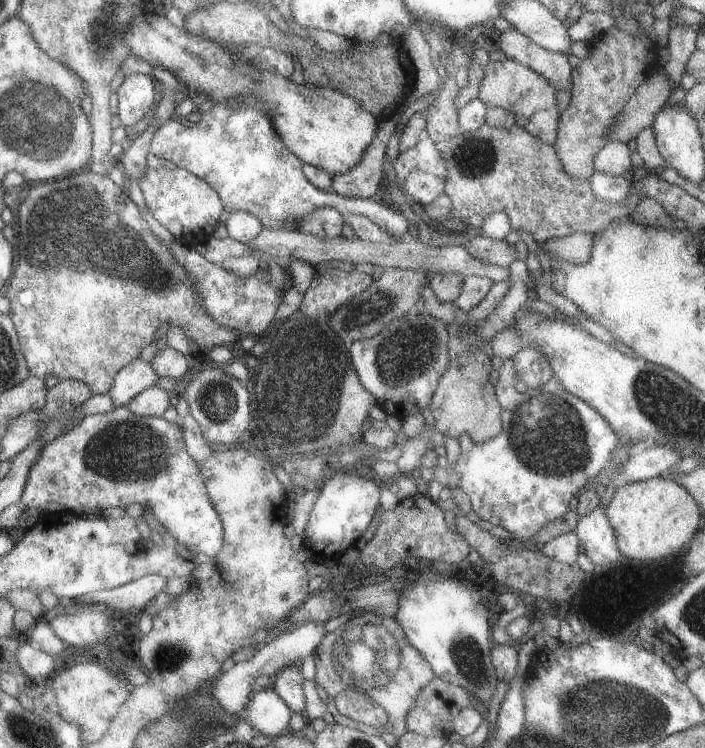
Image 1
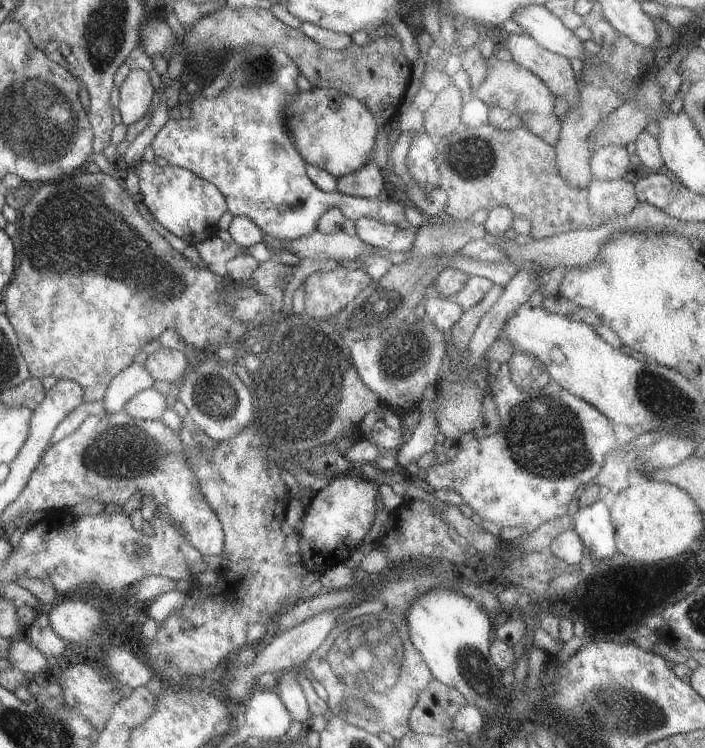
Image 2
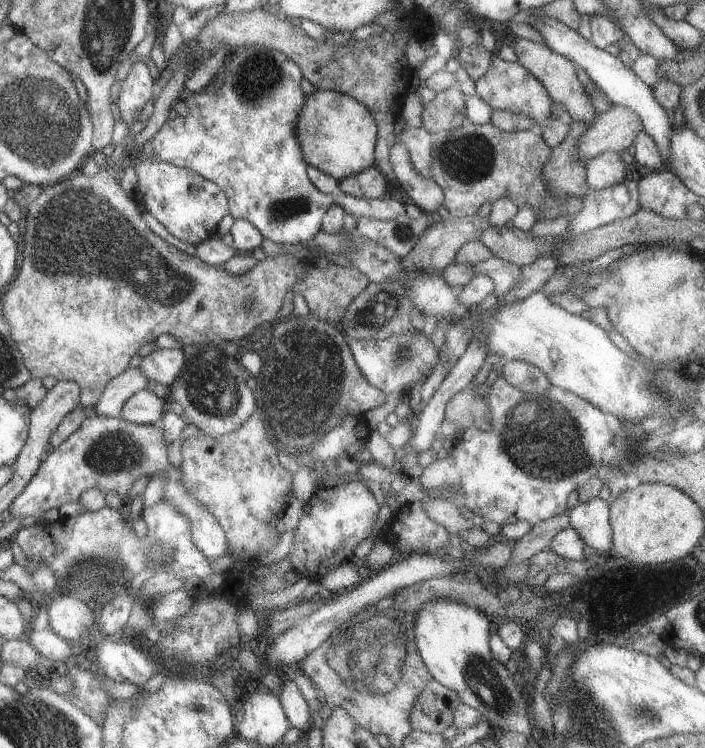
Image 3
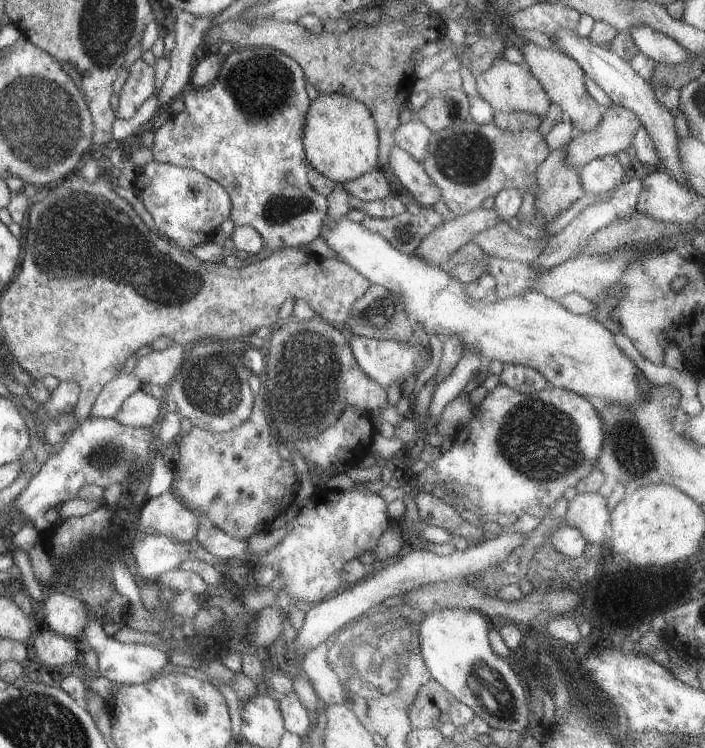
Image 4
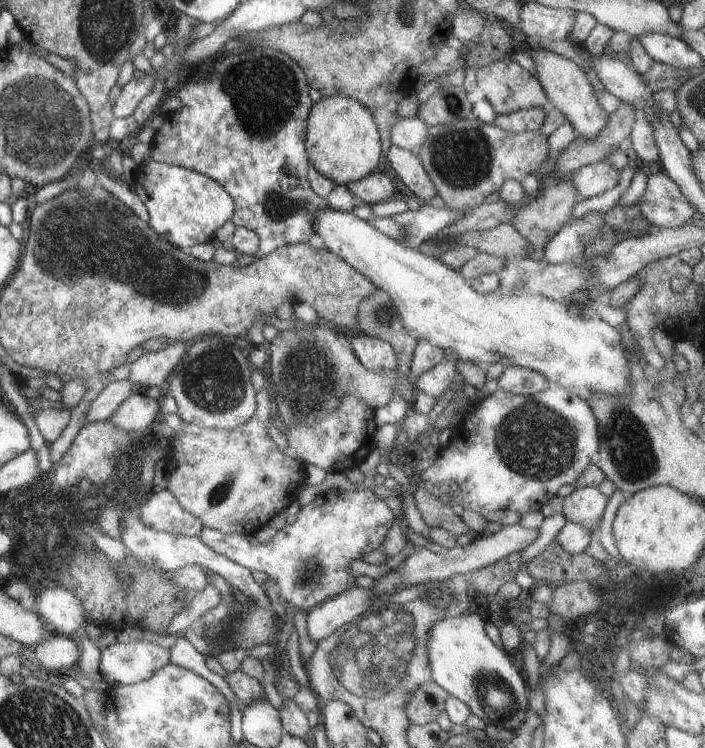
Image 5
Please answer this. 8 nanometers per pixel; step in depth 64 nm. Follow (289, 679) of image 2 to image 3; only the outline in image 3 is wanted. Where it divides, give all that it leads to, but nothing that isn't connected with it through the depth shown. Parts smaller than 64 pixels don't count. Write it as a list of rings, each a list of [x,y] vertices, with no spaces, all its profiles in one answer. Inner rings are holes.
[[[291,680],[282,684],[277,696],[287,723],[301,732],[309,730],[311,718],[308,705]]]

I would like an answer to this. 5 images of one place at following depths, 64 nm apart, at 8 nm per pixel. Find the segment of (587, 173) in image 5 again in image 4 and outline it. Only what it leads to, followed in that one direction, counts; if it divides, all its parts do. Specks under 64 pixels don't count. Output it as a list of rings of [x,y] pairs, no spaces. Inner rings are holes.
[[[605,154],[601,158],[595,158],[587,164],[581,165],[579,172],[579,184],[583,192],[589,192],[594,195],[605,193],[612,190],[622,182],[623,168],[619,160],[613,154]]]

